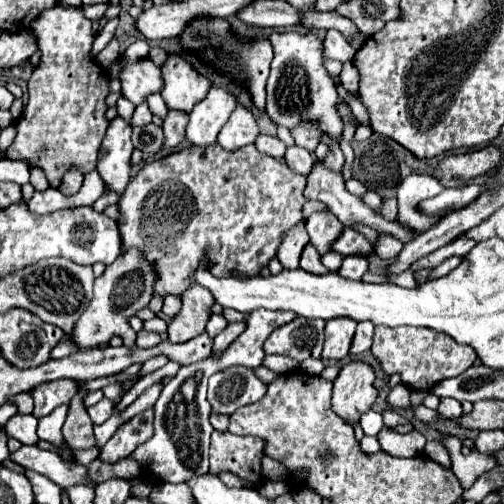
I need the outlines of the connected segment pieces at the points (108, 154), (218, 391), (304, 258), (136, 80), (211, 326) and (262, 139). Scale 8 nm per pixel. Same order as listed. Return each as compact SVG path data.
M116 116L102 140L102 150L98 154L98 174L104 184L116 194L122 194L130 182L130 154L132 154L132 126Z
M234 366L210 376L208 402L214 414L232 414L246 404L258 402L266 394L266 384L254 376L252 368Z
M306 244L302 256L300 256L300 268L304 268L306 272L312 272L312 274L326 274L328 270L320 264L320 254L314 250L314 246Z
M118 56L116 64L122 66L118 76L122 82L122 96L126 96L130 102L140 104L144 102L146 94L160 92L162 88L160 66L154 64L150 58L142 58L134 64L126 64L124 58Z
M212 314L210 318L208 318L208 324L206 324L206 332L208 332L208 336L210 338L214 338L218 332L222 332L224 328L226 328L226 320L224 320L224 316L222 314Z
M260 134L256 138L256 148L262 154L274 156L274 158L284 158L284 152L286 152L286 146L276 136L266 136L266 134Z

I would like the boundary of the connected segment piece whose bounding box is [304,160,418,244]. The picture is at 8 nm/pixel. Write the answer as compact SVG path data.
M316 160L314 162L314 168L312 168L312 172L310 172L310 176L308 176L308 182L306 182L306 188L304 188L304 198L306 200L320 200L320 202L324 202L328 208L330 208L330 212L334 212L334 216L344 224L344 226L352 226L352 224L366 224L366 226L370 226L370 228L374 228L378 234L390 234L390 236L394 236L394 238L398 238L400 242L412 242L418 234L416 232L412 232L412 230L406 230L400 222L392 222L392 220L386 220L384 216L380 216L380 214L376 214L372 208L368 208L360 198L356 198L356 196L352 196L348 190L346 190L346 186L344 186L344 178L340 176L340 174L336 174L336 172L332 172L332 170L326 170L324 168L324 164L320 162L320 160Z

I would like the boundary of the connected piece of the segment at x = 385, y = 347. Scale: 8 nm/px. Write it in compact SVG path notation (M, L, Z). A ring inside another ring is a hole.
M376 326L372 352L378 358L378 362L382 364L386 374L400 374L402 382L412 386L414 390L430 390L440 380L462 374L478 358L474 354L472 346L462 346L462 344L454 342L454 338L450 338L442 332L413 326L395 328Z

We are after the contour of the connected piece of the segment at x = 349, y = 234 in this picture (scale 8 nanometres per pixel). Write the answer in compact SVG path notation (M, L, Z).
M344 228L338 242L334 242L332 250L340 252L342 256L350 256L350 254L370 254L372 252L372 246L370 242L354 228Z

